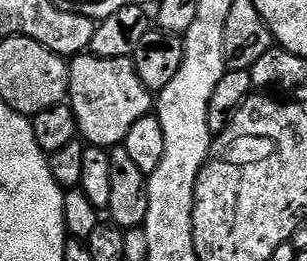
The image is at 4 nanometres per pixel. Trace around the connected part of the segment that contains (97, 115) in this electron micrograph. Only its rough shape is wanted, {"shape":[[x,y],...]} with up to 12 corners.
{"shape":[[132,57],[69,61],[67,103],[93,147],[155,109]]}

